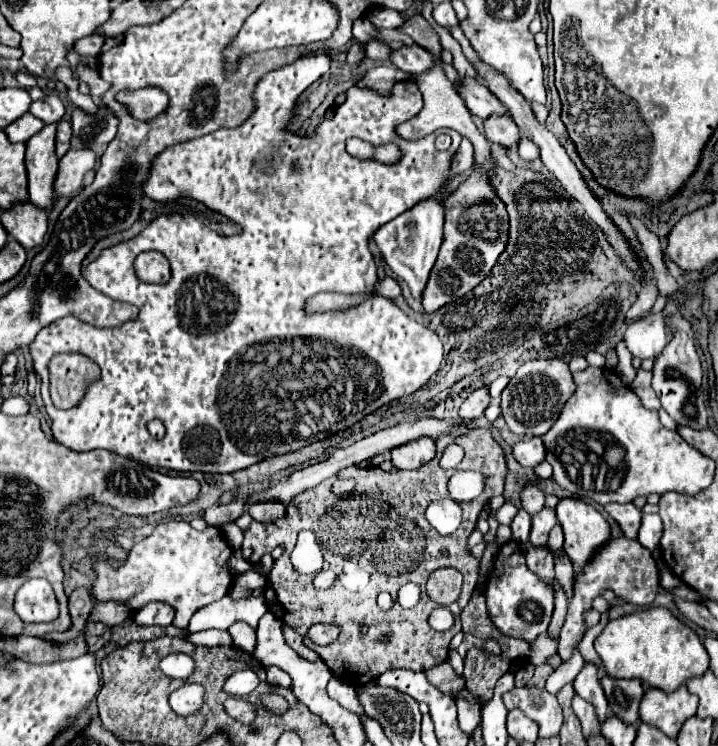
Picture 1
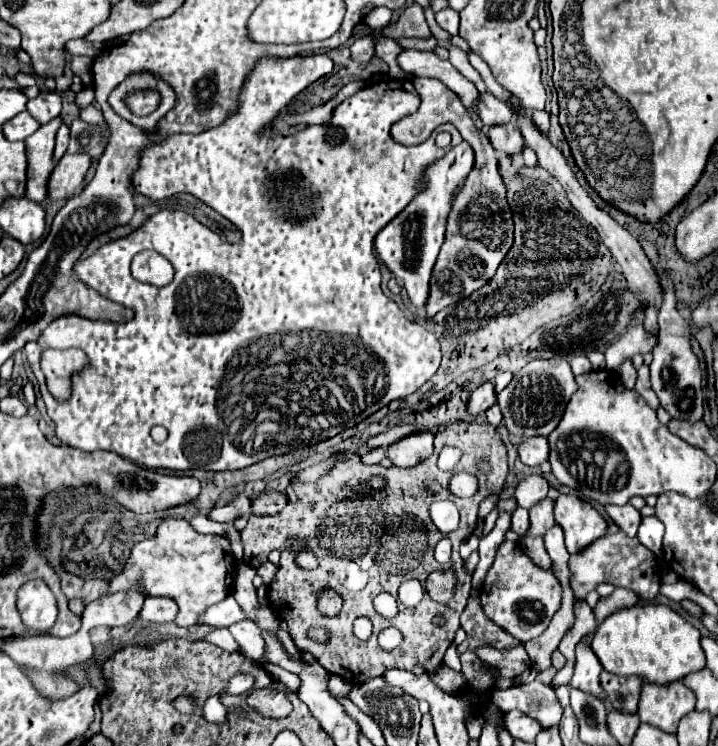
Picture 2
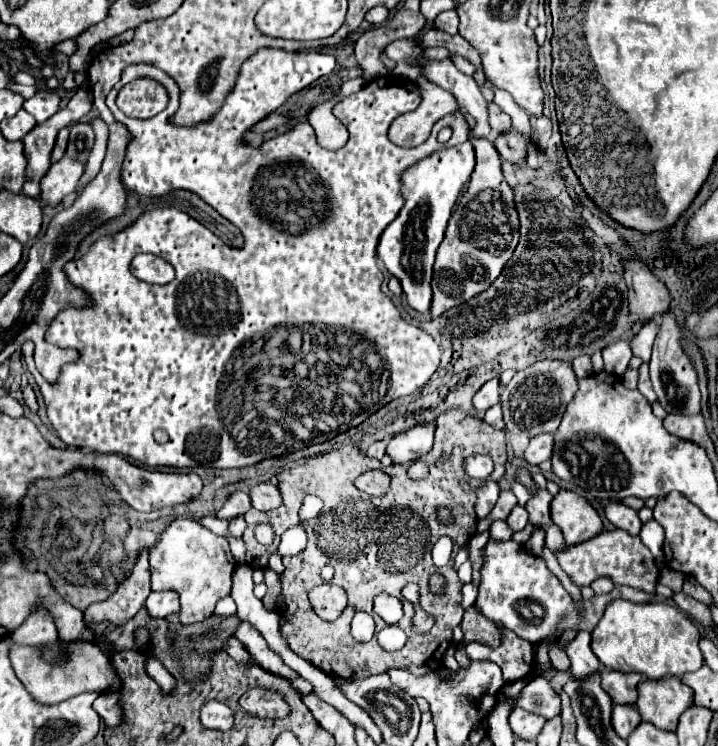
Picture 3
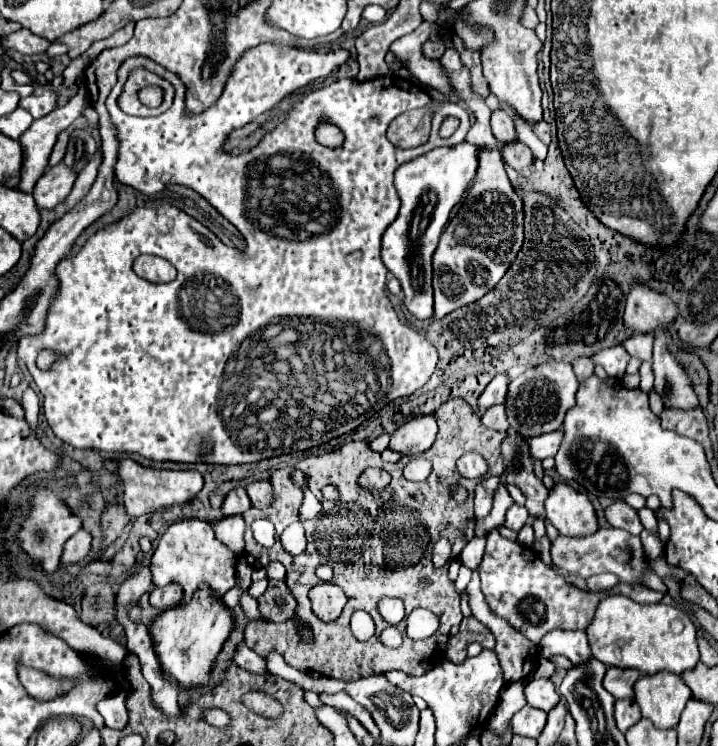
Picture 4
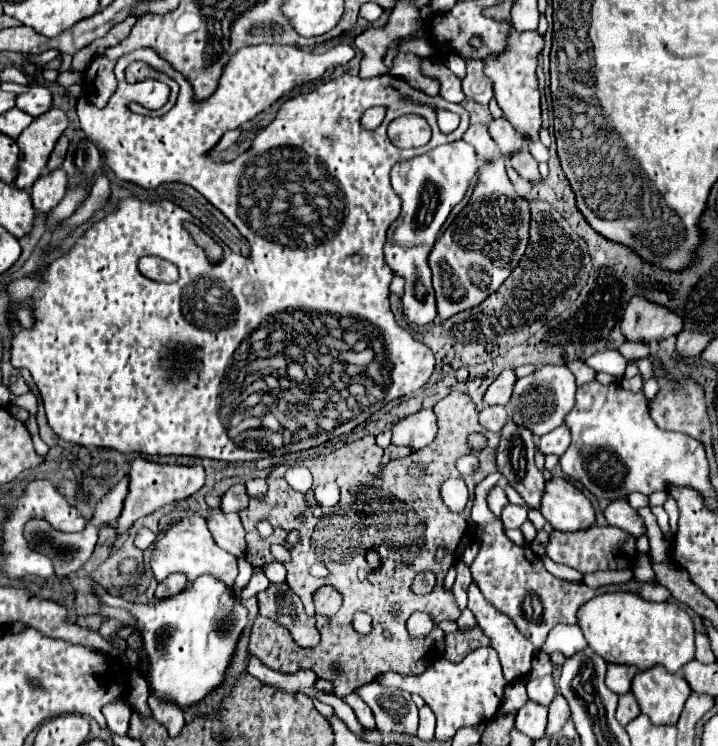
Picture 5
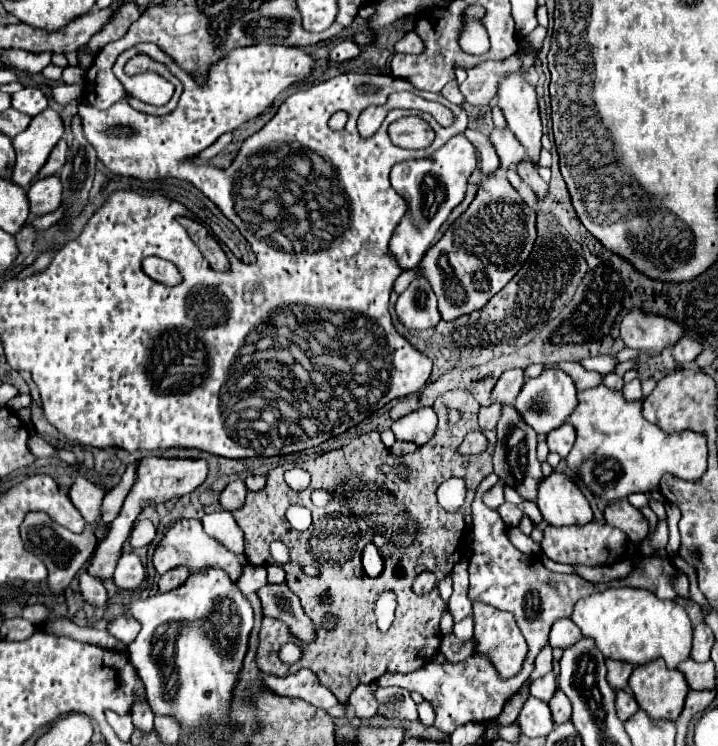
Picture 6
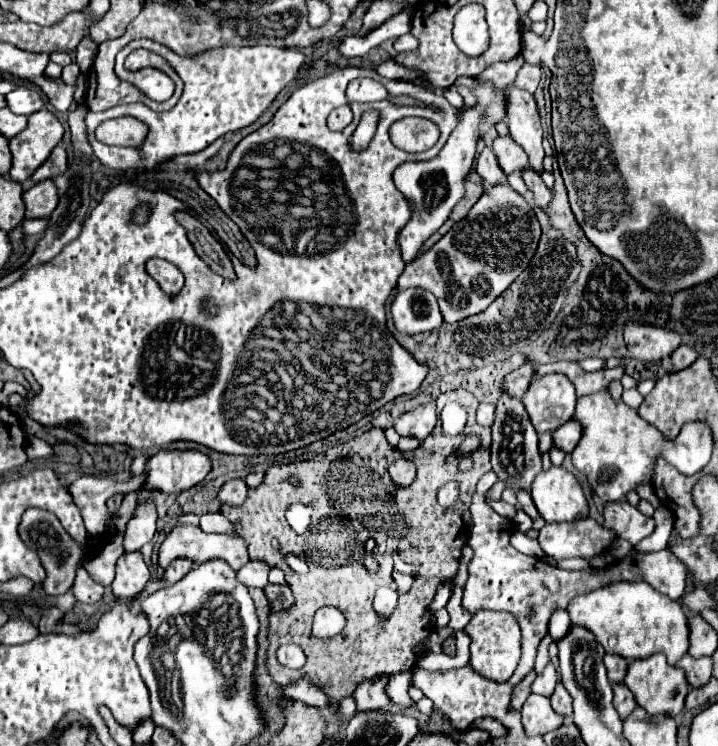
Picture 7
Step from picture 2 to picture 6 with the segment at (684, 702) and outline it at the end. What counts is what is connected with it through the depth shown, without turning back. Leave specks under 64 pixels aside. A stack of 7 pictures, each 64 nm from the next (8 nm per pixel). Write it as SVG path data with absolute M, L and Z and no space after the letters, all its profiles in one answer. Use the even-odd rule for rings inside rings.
M662 660L634 668L630 676L630 690L638 706L652 720L676 720L684 708L684 698L690 692L688 682L680 670L668 670Z

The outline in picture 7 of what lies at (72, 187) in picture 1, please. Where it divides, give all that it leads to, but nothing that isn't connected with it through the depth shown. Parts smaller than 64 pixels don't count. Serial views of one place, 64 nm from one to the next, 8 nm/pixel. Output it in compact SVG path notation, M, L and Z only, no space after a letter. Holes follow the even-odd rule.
M44 180L34 184L24 192L26 218L48 218L58 204L58 188L54 180Z

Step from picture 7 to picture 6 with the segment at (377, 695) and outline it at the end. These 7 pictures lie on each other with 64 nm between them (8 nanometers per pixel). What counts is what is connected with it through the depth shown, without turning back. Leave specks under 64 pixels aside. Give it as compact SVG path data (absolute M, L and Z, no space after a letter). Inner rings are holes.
M374 682L368 686L362 684L348 698L348 704L352 706L356 718L360 718L360 720L370 720L372 716L376 716L376 700L372 700L372 694L370 694L374 686L376 686Z

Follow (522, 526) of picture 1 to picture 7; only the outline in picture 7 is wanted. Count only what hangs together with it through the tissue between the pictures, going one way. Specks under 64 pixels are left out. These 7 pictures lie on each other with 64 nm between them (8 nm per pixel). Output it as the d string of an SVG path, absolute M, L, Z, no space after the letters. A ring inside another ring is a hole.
M498 500L498 502L490 502L490 506L492 506L500 516L504 516L504 518L508 518L508 520L512 520L512 518L516 516L516 506L506 504L506 502L502 502L502 500Z

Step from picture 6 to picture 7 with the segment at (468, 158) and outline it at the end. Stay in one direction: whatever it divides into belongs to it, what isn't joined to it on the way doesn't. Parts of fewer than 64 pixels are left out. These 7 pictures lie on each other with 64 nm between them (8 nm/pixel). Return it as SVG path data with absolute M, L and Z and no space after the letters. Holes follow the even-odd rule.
M464 76L464 86L470 86L474 90L478 104L470 110L460 112L460 124L450 134L442 152L426 162L404 162L392 174L396 188L406 196L408 202L412 202L412 218L398 234L400 244L424 244L448 220L452 208L464 196L464 178L468 176L474 164L480 132L488 132L500 118L504 118L502 90L494 90L490 84L478 84L474 82L474 78L466 78L466 76Z

